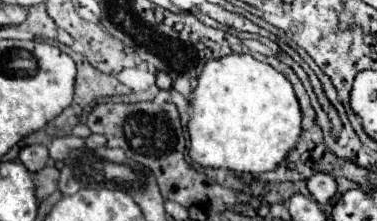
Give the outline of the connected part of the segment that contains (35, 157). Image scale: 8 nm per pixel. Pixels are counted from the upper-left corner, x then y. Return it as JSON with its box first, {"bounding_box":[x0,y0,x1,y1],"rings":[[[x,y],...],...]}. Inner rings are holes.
{"bounding_box":[19,144,49,172],"rings":[[[33,144],[33,146],[25,146],[21,148],[19,152],[19,160],[23,162],[23,166],[29,170],[29,172],[39,172],[47,160],[49,160],[49,152],[45,146],[41,144]]]}

